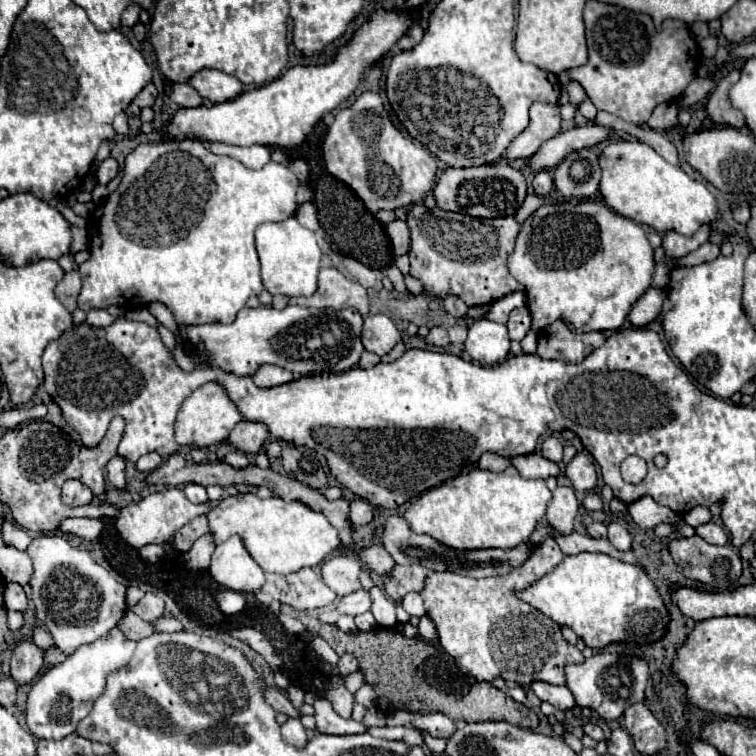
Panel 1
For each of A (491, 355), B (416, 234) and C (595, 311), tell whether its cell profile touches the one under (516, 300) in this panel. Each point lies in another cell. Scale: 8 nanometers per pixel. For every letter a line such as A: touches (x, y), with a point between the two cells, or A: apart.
A: touches (494, 320)
B: touches (505, 296)
C: touches (524, 298)

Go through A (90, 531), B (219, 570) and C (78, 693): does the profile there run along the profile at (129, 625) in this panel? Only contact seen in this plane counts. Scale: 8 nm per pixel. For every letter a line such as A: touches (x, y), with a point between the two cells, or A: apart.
A: apart
B: apart
C: touches (125, 635)

